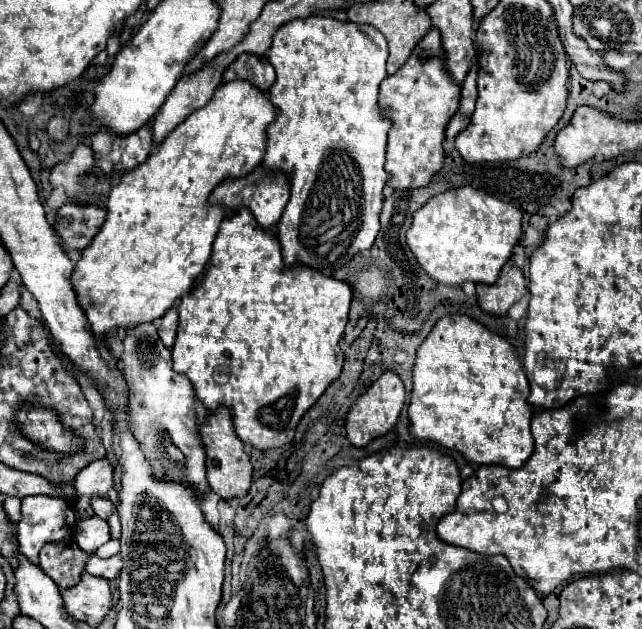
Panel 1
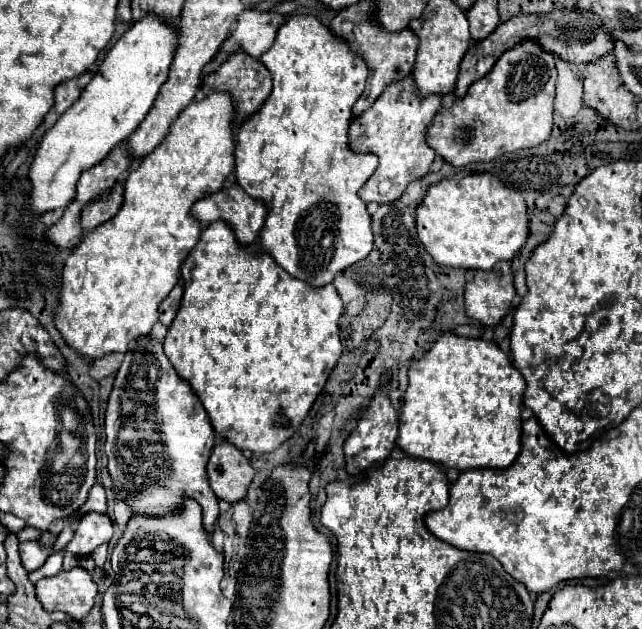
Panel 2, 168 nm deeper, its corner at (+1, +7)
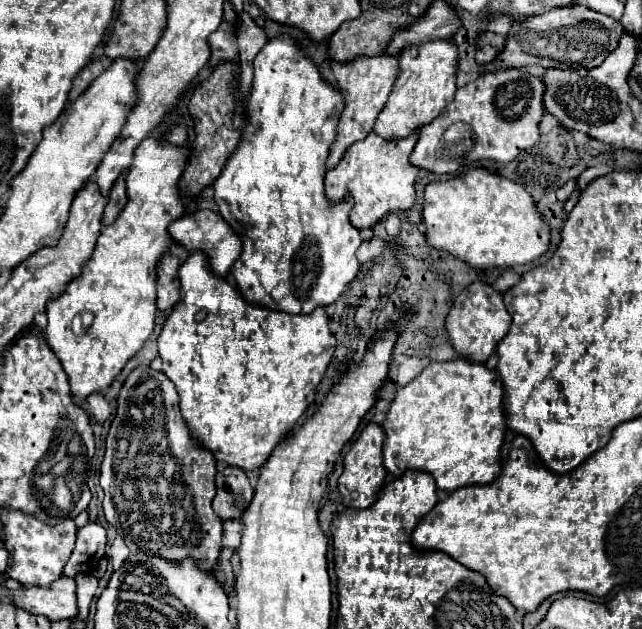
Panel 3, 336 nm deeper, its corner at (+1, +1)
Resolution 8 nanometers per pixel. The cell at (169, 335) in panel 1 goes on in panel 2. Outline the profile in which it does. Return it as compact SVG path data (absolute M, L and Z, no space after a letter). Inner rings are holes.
M175 285L175 289L171 289L171 293L167 295L167 301L163 301L163 305L159 305L159 321L169 327L179 311L179 303L183 297L183 285Z

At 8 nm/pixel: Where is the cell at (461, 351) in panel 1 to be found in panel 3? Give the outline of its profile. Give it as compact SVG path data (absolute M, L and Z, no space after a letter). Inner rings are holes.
M453 359L453 361L443 361L443 363L429 363L411 383L407 383L405 387L401 387L387 411L385 421L381 423L383 433L385 433L385 441L383 441L383 465L387 469L387 473L391 473L393 477L401 477L407 469L411 471L423 471L433 475L437 489L441 491L455 491L467 485L487 485L495 479L495 475L499 475L499 451L503 445L503 437L505 437L505 413L503 413L503 383L499 379L499 375L495 371L489 371L485 365L483 367L471 367L471 363L463 363L463 359Z

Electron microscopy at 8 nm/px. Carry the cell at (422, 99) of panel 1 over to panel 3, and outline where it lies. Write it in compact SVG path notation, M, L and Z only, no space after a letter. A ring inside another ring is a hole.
M371 133L367 139L351 145L339 165L325 175L325 197L331 203L341 203L353 197L353 209L349 213L351 225L357 229L373 227L383 215L393 211L405 211L415 201L415 177L417 167L409 163L409 155L417 143L417 133L399 143L381 143L379 135Z

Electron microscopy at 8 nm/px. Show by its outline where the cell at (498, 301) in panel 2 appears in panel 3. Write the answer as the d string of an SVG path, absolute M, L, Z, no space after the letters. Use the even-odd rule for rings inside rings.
M473 283L461 295L455 299L447 319L445 319L445 331L453 345L453 349L471 363L485 363L489 355L495 351L497 343L507 335L507 327L511 323L511 315L507 313L503 305L503 295L495 291L487 283Z

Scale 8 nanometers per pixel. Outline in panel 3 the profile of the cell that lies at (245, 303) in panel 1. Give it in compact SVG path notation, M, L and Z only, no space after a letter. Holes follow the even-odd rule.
M189 255L187 261L179 267L179 283L181 283L181 297L179 303L173 307L169 313L163 331L157 339L159 345L159 355L163 359L163 373L175 383L177 393L181 397L181 415L183 421L189 427L189 433L195 437L195 443L207 451L213 453L217 461L225 461L231 467L239 467L243 471L253 471L259 469L275 449L275 445L287 435L287 431L293 429L293 425L301 419L305 409L315 401L315 387L319 385L331 357L337 345L337 339L329 331L329 317L325 315L325 309L319 307L319 311L313 311L311 315L283 315L281 311L267 311L265 307L251 307L239 291L235 291L233 285L229 285L225 279L215 279L207 267L203 267L203 255Z

